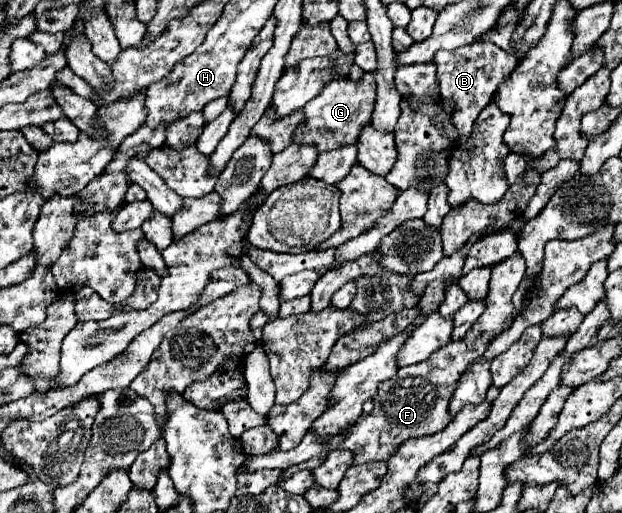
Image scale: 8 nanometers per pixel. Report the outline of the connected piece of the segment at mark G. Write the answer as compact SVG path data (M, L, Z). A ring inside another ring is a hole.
M365 72L363 82L351 82L349 78L329 82L311 102L307 102L307 106L303 106L305 122L297 126L293 144L297 146L313 144L319 150L319 154L353 144L357 142L363 124L369 122L373 106L375 106L375 72L371 74Z

